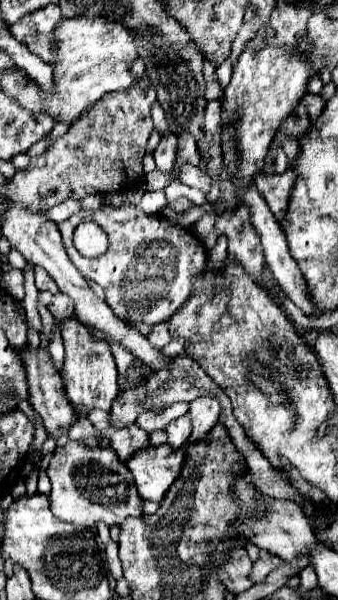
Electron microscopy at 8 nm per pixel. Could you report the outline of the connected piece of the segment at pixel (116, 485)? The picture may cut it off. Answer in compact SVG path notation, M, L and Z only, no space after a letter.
M70 440L64 447L56 449L56 454L52 456L46 474L52 482L52 490L48 496L50 498L50 510L64 522L96 530L98 522L104 522L110 528L110 526L120 526L130 516L134 516L134 518L144 516L144 512L142 512L144 500L140 500L132 472L126 468L126 464L122 464L118 460L118 456L112 448L100 448L100 446L98 448L86 448L82 442Z

